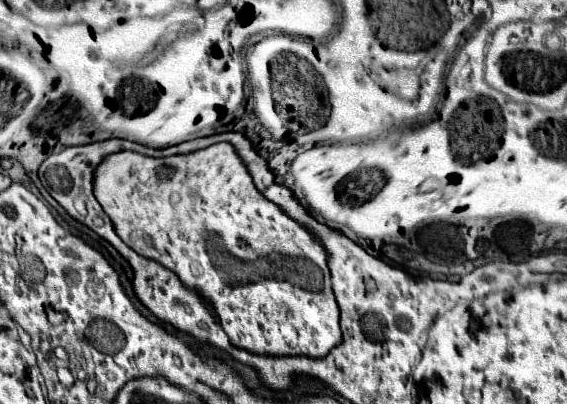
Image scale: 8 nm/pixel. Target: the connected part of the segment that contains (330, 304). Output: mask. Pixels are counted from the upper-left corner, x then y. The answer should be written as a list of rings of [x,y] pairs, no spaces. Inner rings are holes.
[[[216,143],[206,147],[206,149],[192,151],[192,153],[186,153],[186,155],[174,155],[174,157],[146,157],[146,155],[140,155],[140,153],[134,153],[134,151],[112,153],[96,169],[94,195],[96,195],[98,203],[102,205],[102,209],[106,211],[106,215],[110,215],[118,237],[128,247],[132,247],[136,253],[140,253],[144,257],[150,257],[150,259],[156,259],[158,263],[164,263],[164,267],[176,271],[176,275],[180,275],[180,279],[184,279],[184,283],[188,283],[190,287],[196,287],[196,291],[204,291],[204,295],[208,295],[208,299],[212,299],[212,305],[216,307],[216,313],[220,315],[220,323],[222,323],[224,331],[228,333],[232,345],[244,347],[248,351],[256,351],[256,353],[262,353],[262,355],[310,355],[310,357],[320,357],[320,355],[328,355],[328,351],[332,347],[336,347],[336,343],[340,343],[340,325],[338,325],[340,311],[338,311],[336,299],[332,295],[330,271],[328,271],[328,265],[326,265],[328,255],[324,255],[324,249],[320,249],[320,243],[316,243],[308,235],[308,231],[304,231],[302,225],[296,225],[296,221],[288,219],[274,203],[268,201],[256,189],[244,161],[240,159],[240,155],[236,155],[236,151],[230,143]]]

